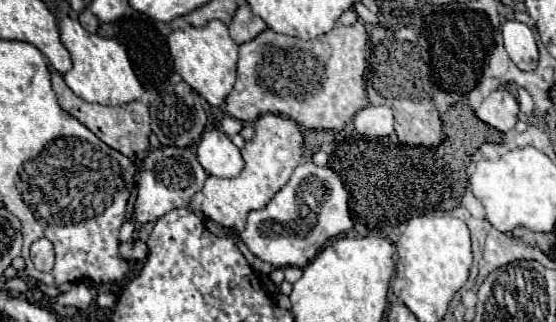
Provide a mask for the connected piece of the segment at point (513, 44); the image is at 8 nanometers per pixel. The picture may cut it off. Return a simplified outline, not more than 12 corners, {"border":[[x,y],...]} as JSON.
{"border":[[517,20],[503,24],[503,42],[519,70],[535,70],[533,32]]}

